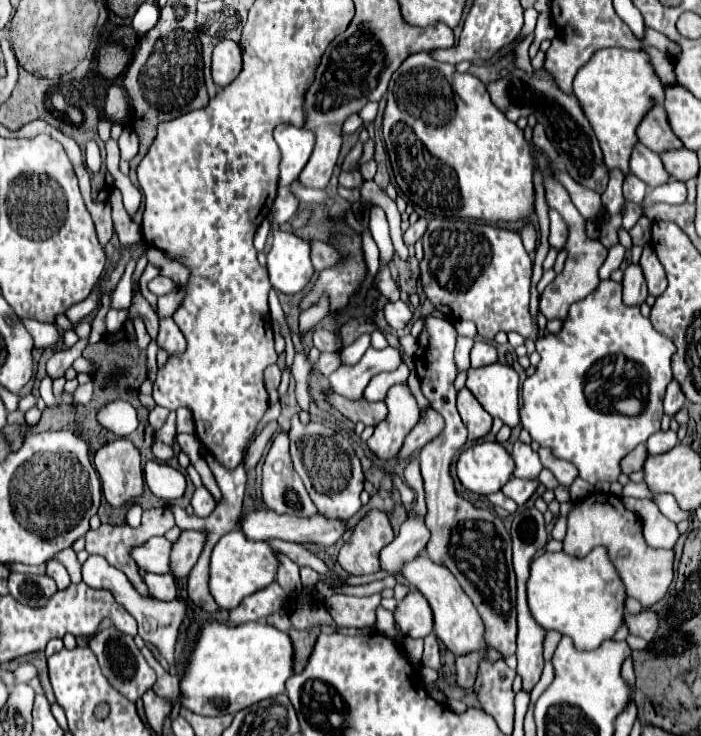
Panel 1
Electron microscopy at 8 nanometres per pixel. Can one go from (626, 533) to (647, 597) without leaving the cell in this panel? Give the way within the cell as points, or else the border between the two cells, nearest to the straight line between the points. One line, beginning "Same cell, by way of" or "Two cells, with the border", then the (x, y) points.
Same cell, by way of (640, 565)

